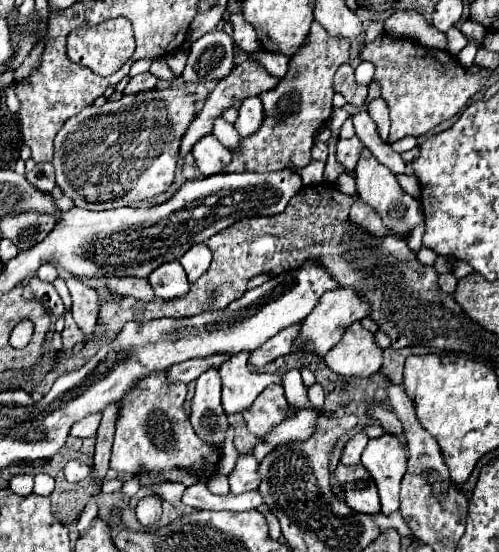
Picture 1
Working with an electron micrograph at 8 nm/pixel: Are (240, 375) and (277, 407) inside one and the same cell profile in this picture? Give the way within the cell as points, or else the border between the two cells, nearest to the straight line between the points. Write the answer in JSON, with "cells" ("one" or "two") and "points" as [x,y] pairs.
{"cells":"two","points":[[243,413],[250,406],[253,406],[254,400],[262,393],[264,388],[272,384],[281,384]]}

